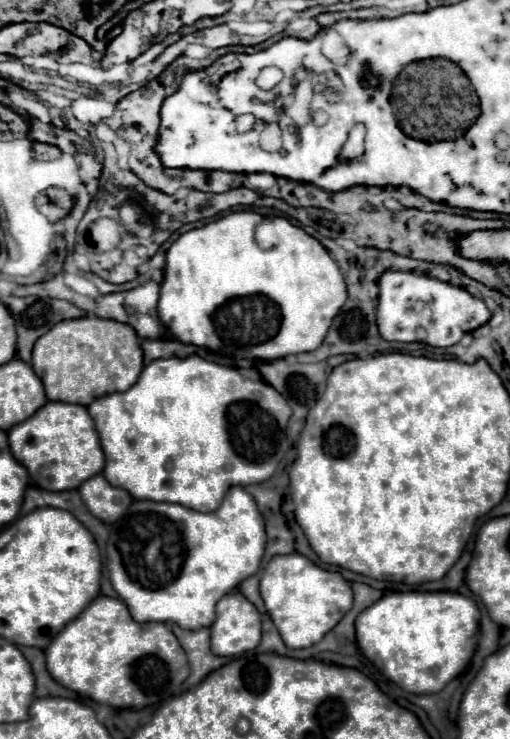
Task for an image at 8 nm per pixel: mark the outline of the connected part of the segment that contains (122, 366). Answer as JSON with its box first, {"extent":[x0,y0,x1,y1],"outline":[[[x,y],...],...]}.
{"extent":[32,316,142,406],"outline":[[[98,316],[58,322],[34,344],[32,352],[32,368],[42,380],[48,400],[82,406],[98,396],[126,392],[138,380],[142,366],[142,348],[134,328]]]}

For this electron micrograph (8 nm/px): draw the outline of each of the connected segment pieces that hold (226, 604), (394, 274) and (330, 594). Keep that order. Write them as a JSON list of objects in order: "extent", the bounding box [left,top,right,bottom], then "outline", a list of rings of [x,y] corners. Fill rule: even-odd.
[{"extent":[210,592,260,656],"outline":[[[240,592],[226,594],[218,604],[216,604],[216,622],[210,626],[212,630],[212,652],[218,656],[238,656],[242,652],[254,650],[260,642],[260,612],[256,606],[242,596]]]},{"extent":[378,270,492,348],"outline":[[[388,270],[380,276],[378,286],[378,328],[382,338],[390,342],[424,342],[446,348],[460,342],[462,334],[480,328],[492,318],[492,310],[482,298],[472,296],[460,286],[440,282],[430,276],[412,276],[412,272]]]},{"extent":[260,552,352,648],"outline":[[[298,552],[274,556],[270,560],[260,580],[260,594],[288,648],[308,648],[320,642],[322,636],[330,632],[352,608],[350,582],[340,572],[320,568]]]}]

